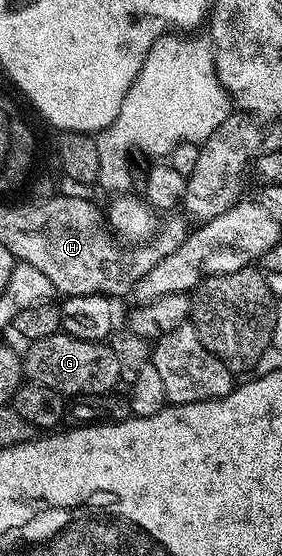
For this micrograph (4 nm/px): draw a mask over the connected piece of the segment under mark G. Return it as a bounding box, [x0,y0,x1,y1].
[21,332,120,399]

